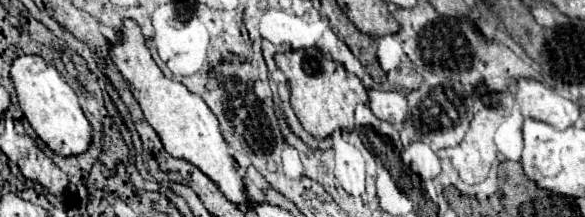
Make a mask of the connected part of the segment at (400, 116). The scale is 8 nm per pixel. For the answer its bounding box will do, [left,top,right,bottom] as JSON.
[370,89,408,123]

